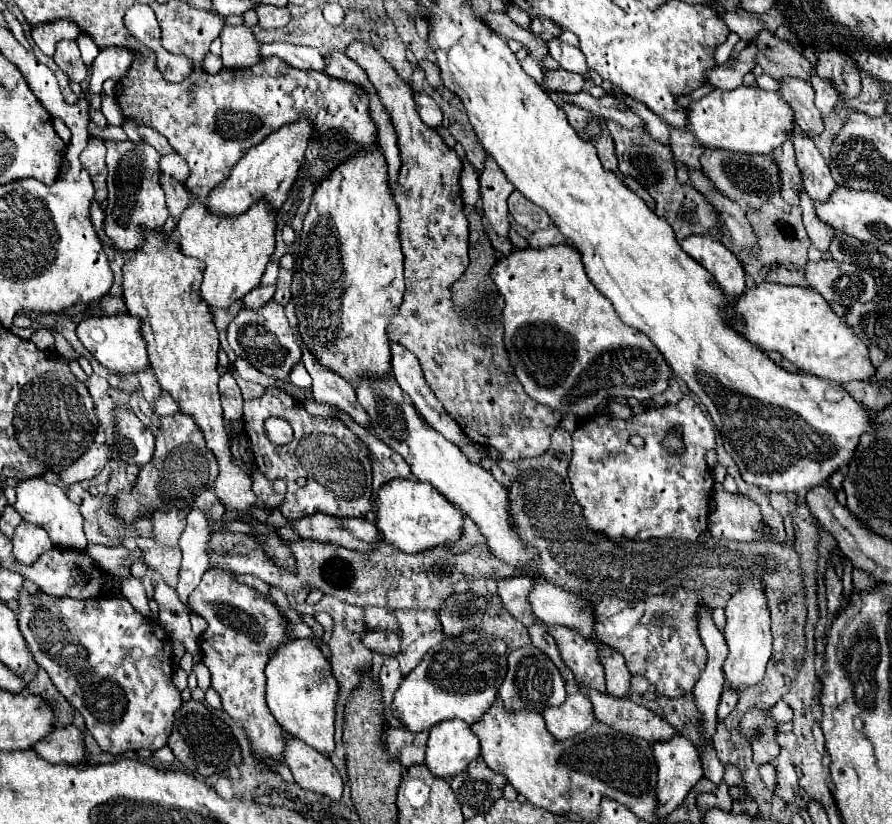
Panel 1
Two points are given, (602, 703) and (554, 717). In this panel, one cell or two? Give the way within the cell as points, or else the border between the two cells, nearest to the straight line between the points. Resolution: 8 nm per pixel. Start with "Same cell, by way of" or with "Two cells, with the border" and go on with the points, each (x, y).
Two cells, with the border (582, 693), (586, 694), (589, 697), (589, 700), (591, 700), (593, 710), (595, 711), (596, 721)

